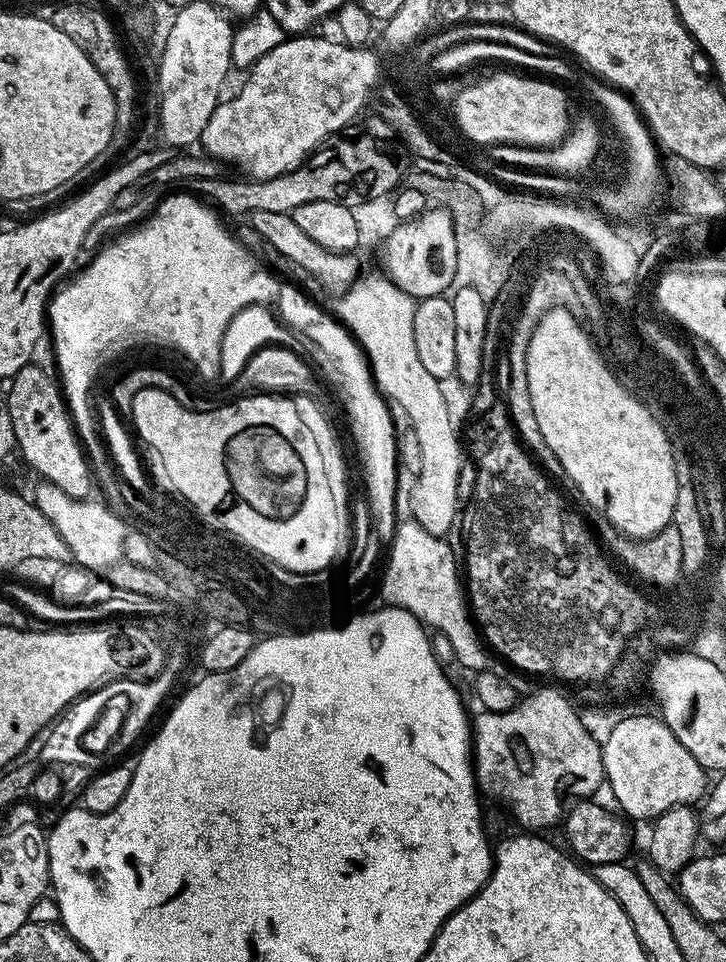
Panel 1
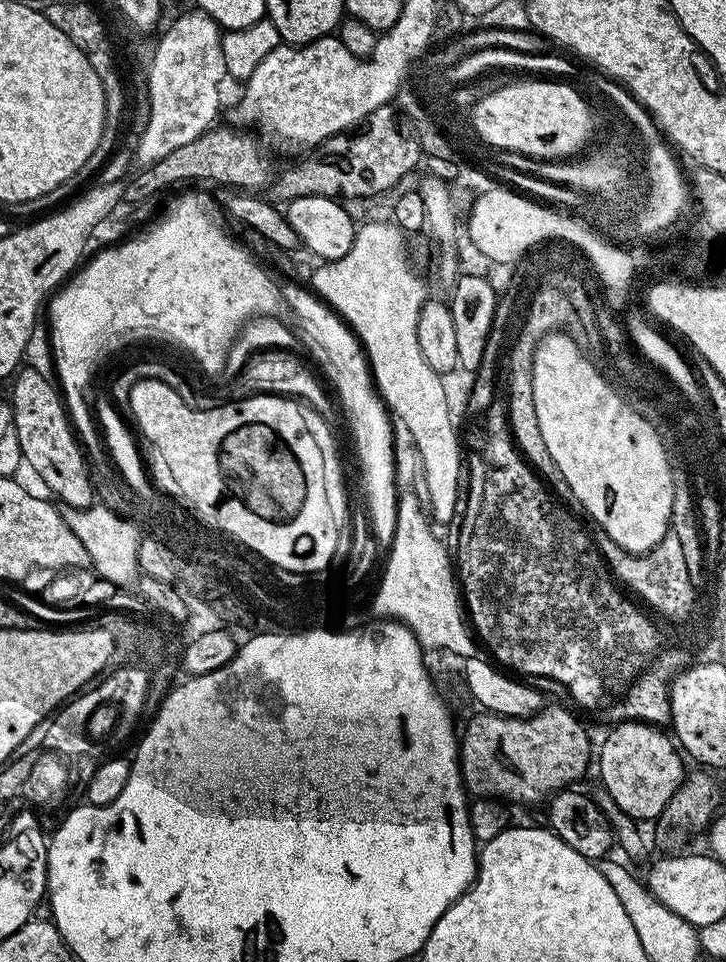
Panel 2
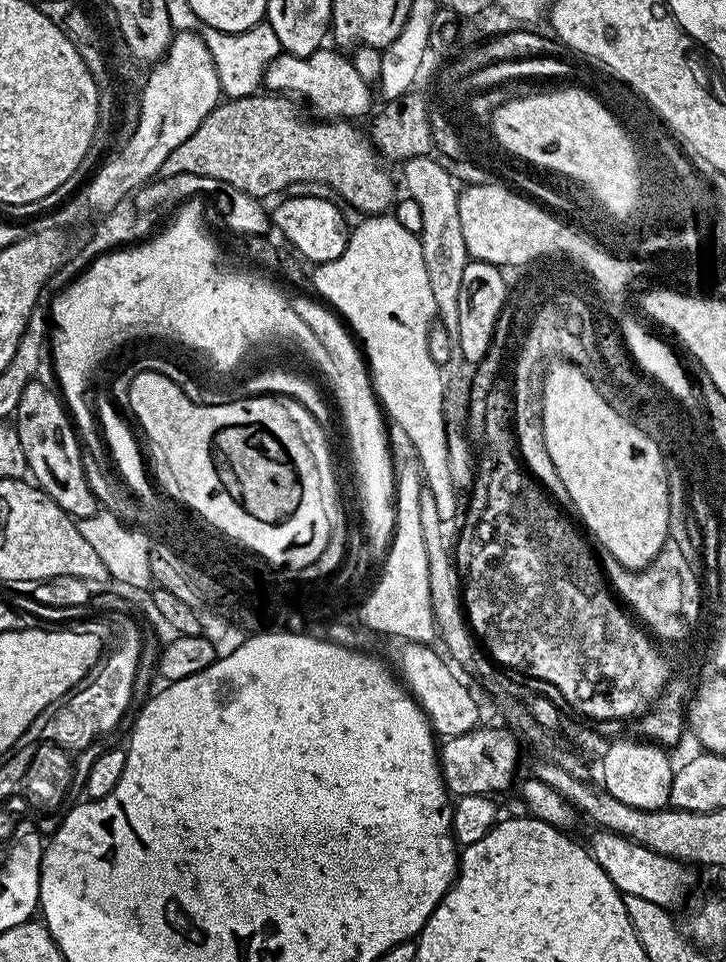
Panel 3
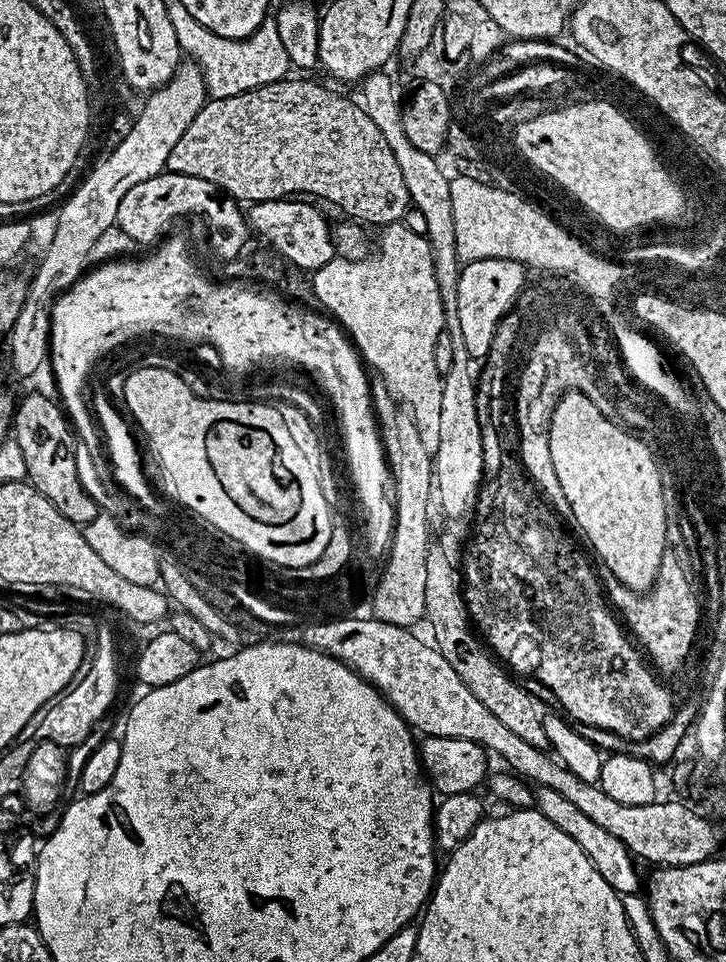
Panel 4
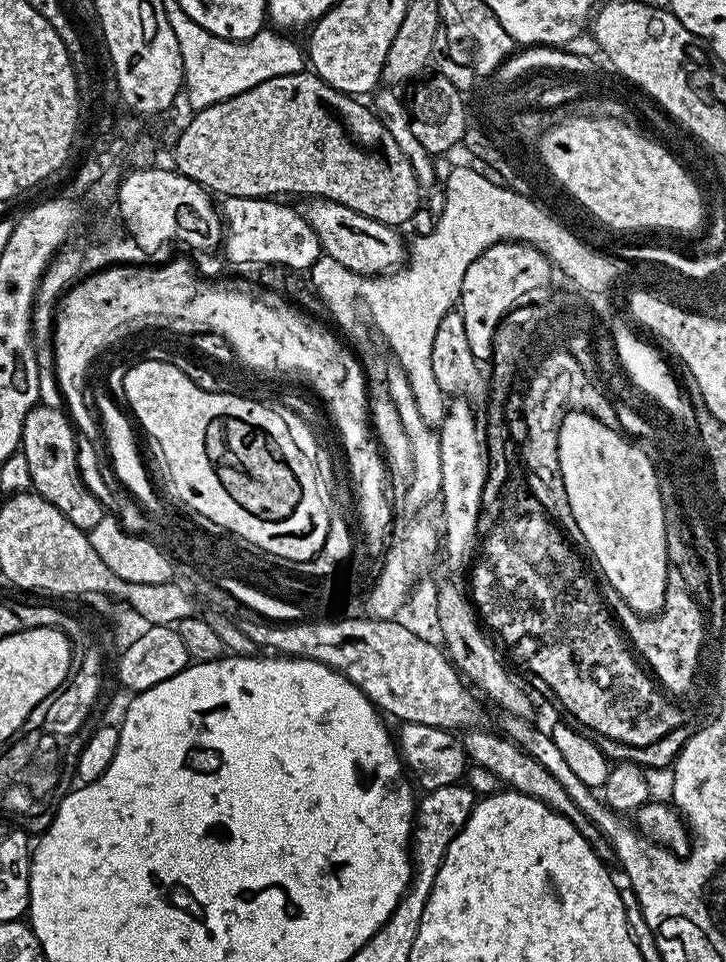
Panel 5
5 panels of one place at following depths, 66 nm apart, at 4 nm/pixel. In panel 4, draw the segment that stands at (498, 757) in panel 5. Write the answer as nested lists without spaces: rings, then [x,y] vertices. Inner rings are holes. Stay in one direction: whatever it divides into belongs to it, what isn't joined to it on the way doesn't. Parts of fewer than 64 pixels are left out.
[[[537,785],[534,790],[535,808],[544,817],[550,819],[559,829],[565,830],[574,842],[578,842],[587,854],[587,857],[594,862],[598,874],[608,882],[612,889],[621,895],[635,895],[642,886],[638,872],[633,863],[633,857],[624,843],[619,842],[614,834],[609,834],[598,823],[591,821],[586,814],[579,810],[568,798],[563,798],[553,788],[544,785]]]

